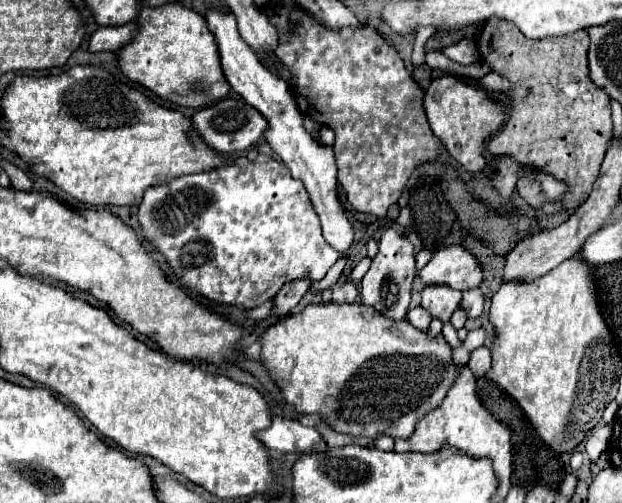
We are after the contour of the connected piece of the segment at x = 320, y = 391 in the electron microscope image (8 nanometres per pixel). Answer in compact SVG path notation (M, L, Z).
M328 302L328 304L310 304L300 314L282 316L276 324L272 324L260 336L260 344L262 344L260 360L262 360L264 368L270 372L272 380L280 388L282 398L288 404L292 404L296 408L296 412L300 412L300 414L320 414L320 416L324 416L328 420L332 430L342 432L342 434L352 434L352 436L366 436L370 440L374 440L374 438L378 438L382 434L392 436L392 438L408 438L414 432L418 418L422 418L426 412L430 412L432 408L436 408L444 400L446 390L454 384L456 374L462 370L462 368L452 364L452 348L444 340L442 334L436 336L436 338L430 338L426 332L416 330L408 320L394 322L390 318L384 318L382 314L376 314L376 310L372 306L364 306L364 304L358 304L358 302L354 302L354 304L334 304L334 302Z

